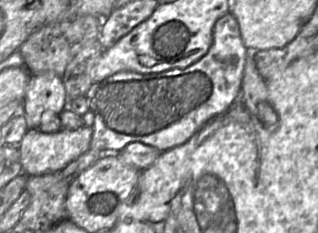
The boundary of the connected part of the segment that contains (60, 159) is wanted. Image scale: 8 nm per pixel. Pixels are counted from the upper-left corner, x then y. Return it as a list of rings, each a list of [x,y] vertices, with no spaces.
[[[87,112],[84,115],[83,126],[76,130],[62,128],[55,133],[44,133],[37,128],[28,128],[19,146],[19,161],[22,167],[22,174],[26,176],[40,176],[44,174],[56,173],[66,167],[82,153],[90,148],[93,134],[93,114]]]

